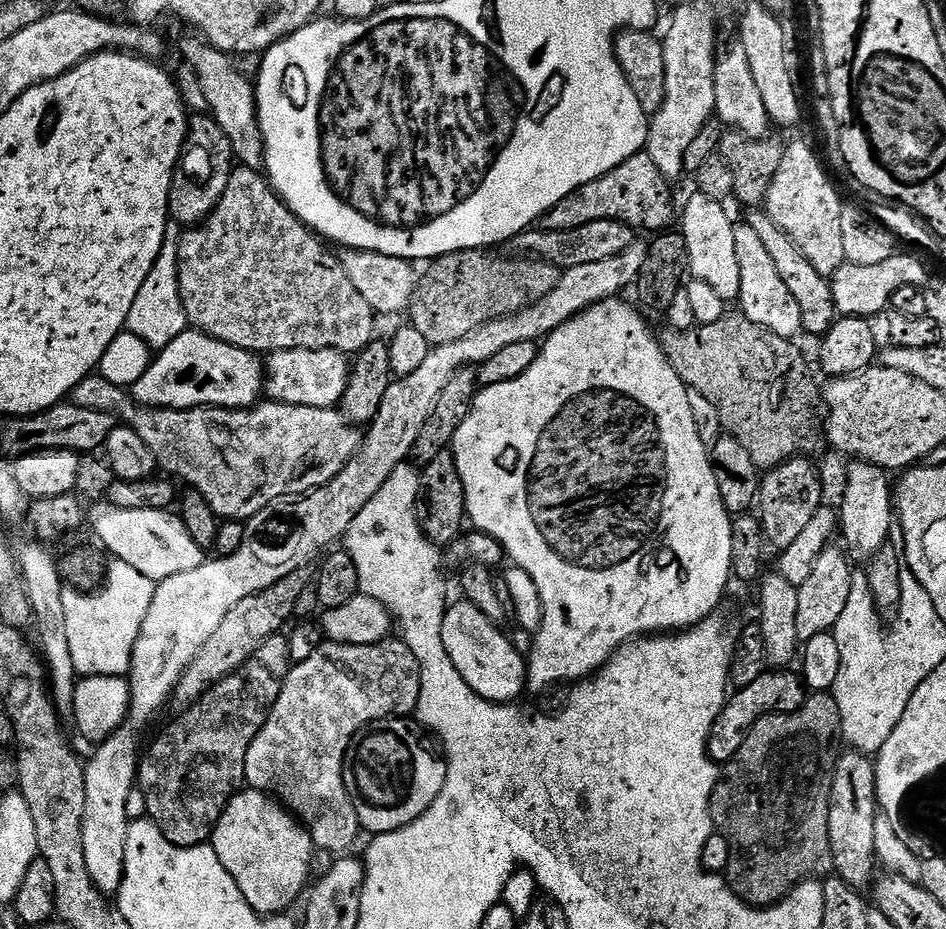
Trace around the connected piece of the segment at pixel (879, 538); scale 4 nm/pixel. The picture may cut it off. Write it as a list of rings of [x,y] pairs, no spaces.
[[[852,462],[848,468],[848,485],[844,488],[844,501],[838,507],[838,528],[844,531],[844,540],[848,543],[848,548],[852,551],[852,556],[856,560],[870,562],[884,549],[884,545],[889,543],[888,536],[894,532],[894,484],[888,481],[889,473],[885,469],[879,468],[877,464],[865,464],[863,462]]]

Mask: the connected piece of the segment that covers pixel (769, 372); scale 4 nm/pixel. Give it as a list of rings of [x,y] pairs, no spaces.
[[[726,314],[718,322],[695,326],[688,332],[665,331],[659,342],[670,366],[674,366],[678,378],[691,391],[714,402],[718,418],[722,418],[723,431],[742,442],[757,468],[777,468],[801,454],[812,454],[808,452],[814,451],[820,440],[822,444],[822,392],[812,381],[807,358],[795,348],[793,341],[770,334],[770,330],[750,322],[742,314],[735,315]]]

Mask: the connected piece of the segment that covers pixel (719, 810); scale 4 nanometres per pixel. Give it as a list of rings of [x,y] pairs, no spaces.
[[[818,692],[809,695],[798,710],[763,716],[746,734],[746,742],[742,742],[738,754],[723,765],[710,802],[712,826],[730,846],[726,879],[732,893],[745,904],[771,908],[804,881],[827,877],[833,871],[830,798],[836,761],[842,755],[841,726],[835,696]]]

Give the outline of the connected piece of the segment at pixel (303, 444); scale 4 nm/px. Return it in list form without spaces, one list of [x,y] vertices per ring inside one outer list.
[[[93,374],[86,377],[82,382],[78,382],[78,386],[70,394],[70,400],[71,403],[82,406],[86,410],[102,410],[102,414],[110,414],[116,417],[117,421],[123,422],[127,427],[132,428],[134,434],[138,434],[138,438],[142,438],[142,442],[146,442],[148,454],[156,459],[157,465],[161,469],[165,468],[169,472],[165,472],[169,477],[177,478],[176,476],[181,476],[188,483],[187,487],[189,489],[200,492],[202,498],[206,498],[206,502],[210,502],[210,510],[214,510],[214,514],[220,517],[221,521],[239,520],[247,522],[266,506],[283,501],[285,498],[299,498],[315,489],[325,488],[355,458],[356,451],[360,449],[362,443],[361,429],[346,419],[336,408],[294,406],[293,404],[279,402],[267,402],[268,404],[260,402],[251,408],[146,408],[143,404],[138,404],[136,399],[125,389],[106,382],[106,378],[102,378],[98,374]]]

